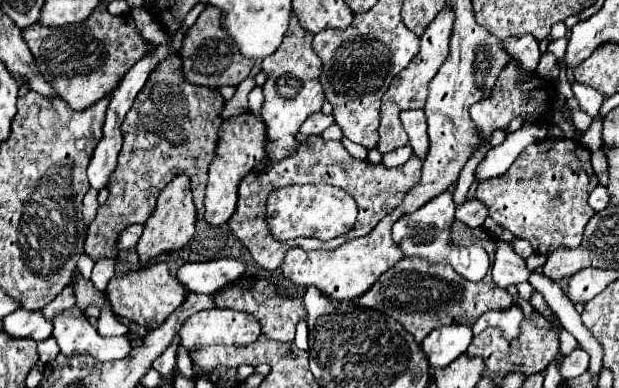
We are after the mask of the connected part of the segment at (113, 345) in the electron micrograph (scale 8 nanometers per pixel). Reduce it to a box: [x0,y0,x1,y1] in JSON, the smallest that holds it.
[53,306,131,362]

